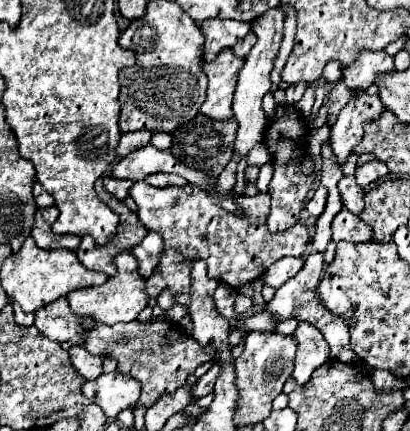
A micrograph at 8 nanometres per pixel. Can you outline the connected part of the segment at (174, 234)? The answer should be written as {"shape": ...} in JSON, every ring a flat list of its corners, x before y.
{"shape":[[145,181,133,183,129,195,137,203,137,215,141,223,163,237,165,249,159,259,159,271,155,271,145,285,149,297,157,297,165,287,171,293,189,293,189,271,191,267,183,267,189,259,205,259,209,277,223,279,223,283,231,289,237,289,241,283,253,281,261,277,271,263,281,257,301,257,309,243,307,229,297,223,289,231,271,233,267,229,269,215,269,193,257,193,255,197,241,195,237,197,239,209,243,215,231,215,219,207,221,195,207,195,207,191,199,191,199,187,187,183,185,187,151,187]]}

